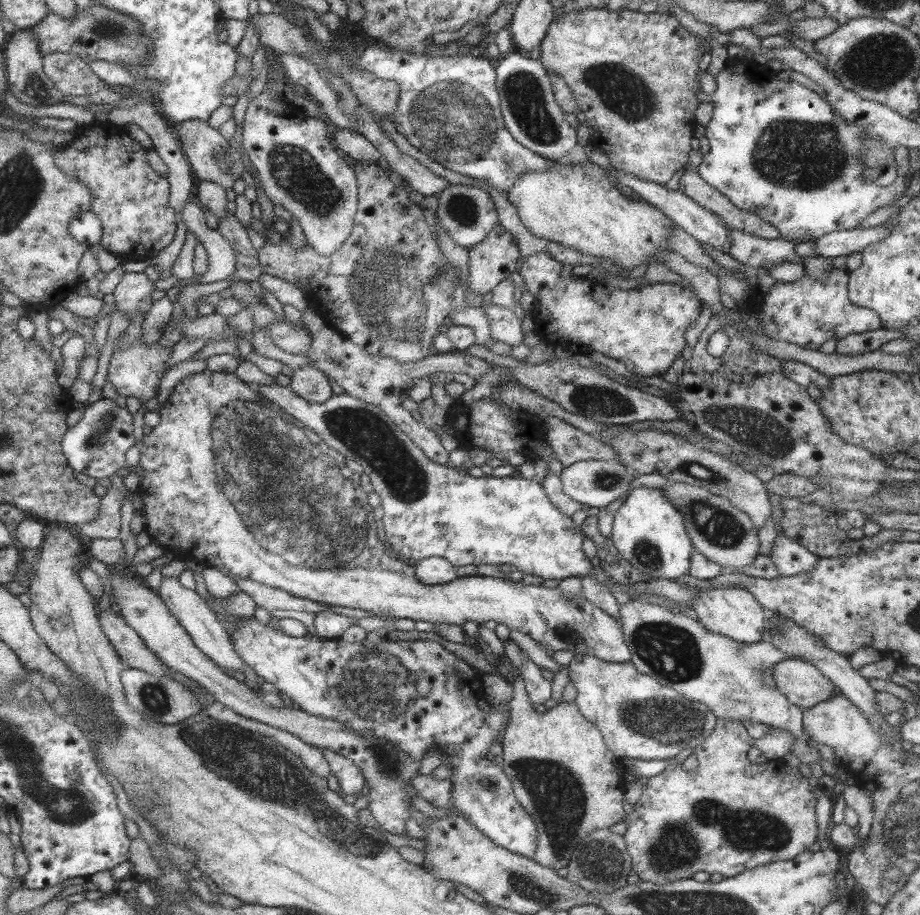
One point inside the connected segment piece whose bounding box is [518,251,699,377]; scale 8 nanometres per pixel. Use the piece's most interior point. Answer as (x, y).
(642, 328)

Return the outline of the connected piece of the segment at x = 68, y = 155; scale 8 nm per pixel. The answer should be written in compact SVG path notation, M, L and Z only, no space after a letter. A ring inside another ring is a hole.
M96 122L78 129L77 139L55 150L56 161L71 177L77 177L93 193L93 204L89 211L95 212L103 221L103 236L100 244L120 260L152 260L155 255L173 240L177 224L175 210L169 206L169 184L155 172L147 162L147 149L129 138L121 125Z

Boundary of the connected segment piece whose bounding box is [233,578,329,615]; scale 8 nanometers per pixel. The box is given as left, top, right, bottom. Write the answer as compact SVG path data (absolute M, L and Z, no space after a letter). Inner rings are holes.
M233 578L237 584L238 590L241 590L251 596L256 606L259 606L266 611L273 610L293 610L295 612L319 613L325 611L329 605L317 601L312 601L306 598L297 598L283 590L271 588L271 586L263 586L255 580L241 580L241 578Z

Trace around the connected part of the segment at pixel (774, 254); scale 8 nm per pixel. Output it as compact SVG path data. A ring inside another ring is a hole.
M729 229L729 238L727 254L746 266L768 270L780 262L803 262L803 257L796 254L791 241L762 239L735 229Z

